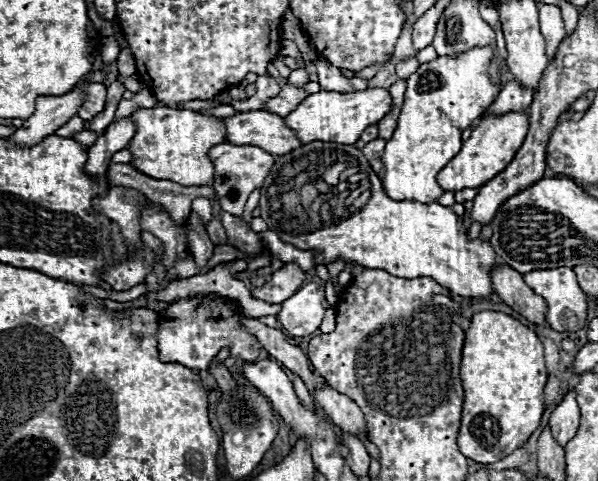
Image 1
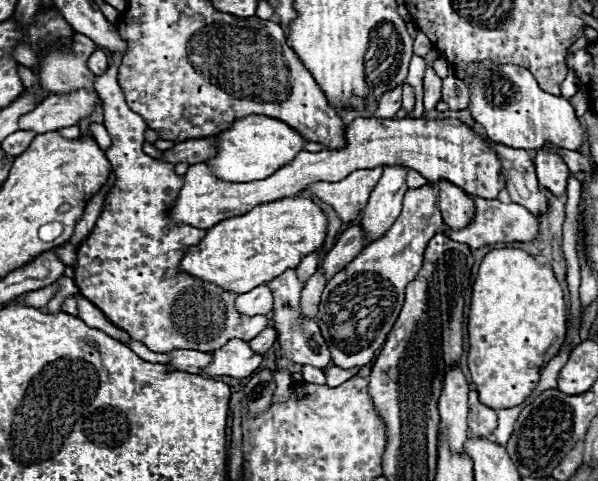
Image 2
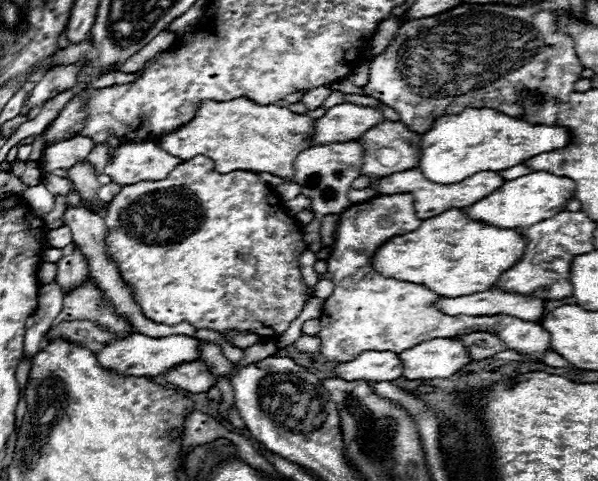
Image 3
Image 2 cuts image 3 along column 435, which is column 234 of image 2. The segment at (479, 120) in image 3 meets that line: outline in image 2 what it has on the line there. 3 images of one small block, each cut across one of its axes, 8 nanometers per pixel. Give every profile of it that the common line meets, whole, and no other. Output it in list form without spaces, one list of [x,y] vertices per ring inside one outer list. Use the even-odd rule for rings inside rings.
[[[246,116],[236,120],[230,130],[216,136],[218,154],[208,160],[214,174],[228,182],[252,182],[272,176],[282,166],[290,164],[298,152],[304,150],[306,140],[288,124],[268,116]]]

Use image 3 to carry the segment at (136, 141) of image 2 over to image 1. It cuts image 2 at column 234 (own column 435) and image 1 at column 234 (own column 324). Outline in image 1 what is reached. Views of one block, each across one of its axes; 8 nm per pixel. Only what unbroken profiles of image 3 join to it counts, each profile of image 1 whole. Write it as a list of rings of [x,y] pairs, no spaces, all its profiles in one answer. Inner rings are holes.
[[[186,296],[186,298],[178,298],[174,302],[170,302],[158,318],[158,332],[156,332],[156,340],[158,340],[158,350],[160,350],[160,360],[162,362],[176,362],[182,364],[186,368],[192,370],[208,370],[210,362],[214,360],[214,356],[222,350],[222,348],[230,348],[230,356],[244,360],[244,362],[252,362],[260,356],[262,344],[256,340],[256,336],[252,336],[244,326],[242,320],[246,316],[240,310],[240,304],[230,300],[230,298],[208,298],[208,296]]]

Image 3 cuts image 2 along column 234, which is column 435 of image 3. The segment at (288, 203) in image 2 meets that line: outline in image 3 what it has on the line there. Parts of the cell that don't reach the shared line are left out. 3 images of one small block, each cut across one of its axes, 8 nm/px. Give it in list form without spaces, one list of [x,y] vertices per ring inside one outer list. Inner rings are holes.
[[[460,208],[422,220],[420,228],[392,236],[374,254],[374,270],[386,278],[422,284],[440,296],[468,296],[488,290],[502,272],[524,254],[524,238],[516,230],[472,222]]]

